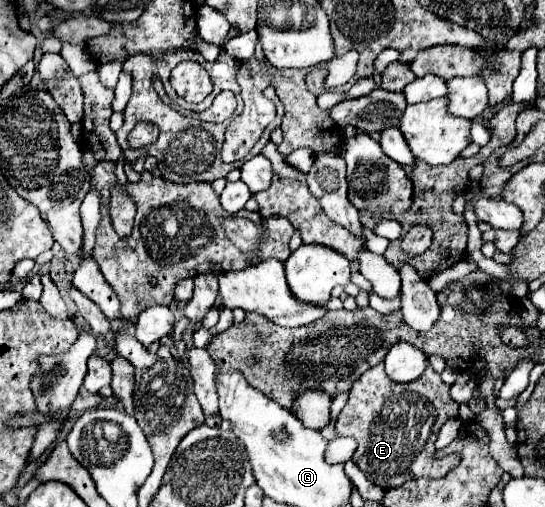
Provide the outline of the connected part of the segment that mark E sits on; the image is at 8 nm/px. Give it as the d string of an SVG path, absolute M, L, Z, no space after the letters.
M379 363L351 387L349 401L337 417L335 431L339 437L349 435L357 439L359 447L353 461L365 477L383 489L391 489L413 479L419 467L427 459L433 459L437 433L445 421L457 417L457 411L459 405L451 399L449 385L431 367L413 383L395 383L385 375L383 363Z

